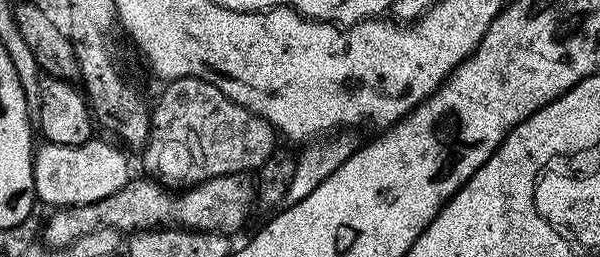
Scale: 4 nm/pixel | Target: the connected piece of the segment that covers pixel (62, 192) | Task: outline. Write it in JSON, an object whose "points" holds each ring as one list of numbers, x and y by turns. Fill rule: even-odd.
{"points":[[92,137,80,145,43,142,34,153,35,196,41,202,43,199,50,209,88,205,104,201,104,197,112,197,116,189,124,189,124,185,132,178,130,167,126,164,127,152,121,146,118,147,98,137]]}

